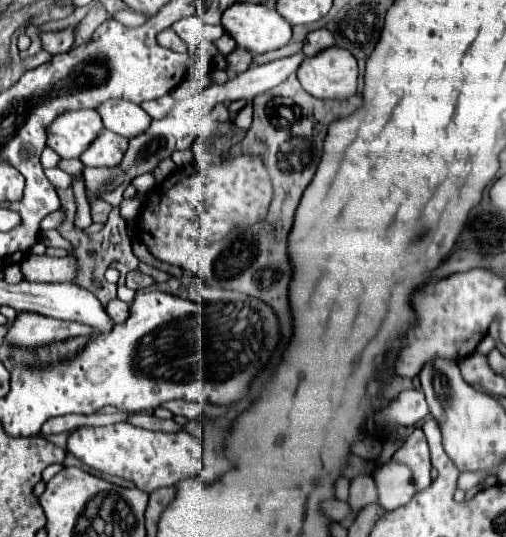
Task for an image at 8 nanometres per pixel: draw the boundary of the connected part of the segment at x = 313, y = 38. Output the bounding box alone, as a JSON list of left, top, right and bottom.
[302,29,334,57]

